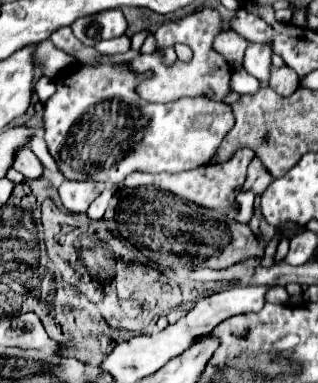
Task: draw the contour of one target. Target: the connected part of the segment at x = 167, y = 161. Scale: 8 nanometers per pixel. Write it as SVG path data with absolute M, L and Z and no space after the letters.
M70 26L56 30L50 40L56 48L80 60L78 70L72 68L62 76L56 76L58 92L44 106L46 144L68 180L98 180L108 186L122 186L124 178L132 172L184 172L198 168L210 162L214 148L220 146L222 138L234 126L230 106L224 102L214 102L208 98L180 98L170 104L142 102L142 98L134 94L134 86L142 78L130 74L122 64L98 64L96 58L100 54L88 46L82 46L78 38L74 38Z

